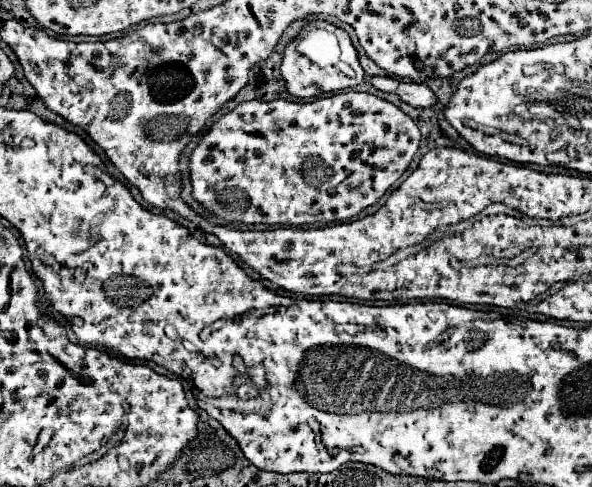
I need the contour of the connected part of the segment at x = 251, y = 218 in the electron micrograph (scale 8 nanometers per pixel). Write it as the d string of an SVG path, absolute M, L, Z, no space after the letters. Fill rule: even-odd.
M342 92L328 98L318 98L306 104L288 102L288 100L272 100L272 102L242 102L232 112L222 116L206 134L200 136L200 144L194 148L190 156L190 178L192 178L192 194L194 198L210 212L214 212L218 218L228 222L244 222L244 224L284 224L284 226L298 226L298 224L314 224L314 222L334 222L334 220L348 220L356 214L360 214L364 208L376 204L390 186L404 174L404 170L410 166L416 150L420 144L420 130L416 122L406 116L398 106L366 92Z

